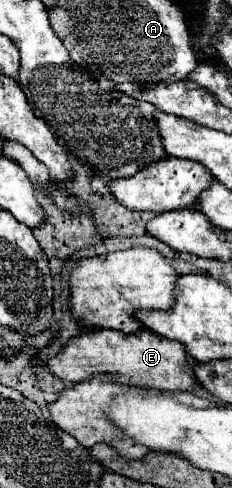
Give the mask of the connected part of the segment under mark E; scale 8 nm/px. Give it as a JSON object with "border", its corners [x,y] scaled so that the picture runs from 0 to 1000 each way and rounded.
{"border":[[[629,672],[569,684],[526,684],[500,676],[397,676],[319,689],[259,725],[198,742],[207,758],[284,783],[345,783],[388,775],[388,766],[500,770],[517,787],[664,795],[698,803],[828,803],[845,779],[810,758],[810,730],[776,701],[698,693]]]}

